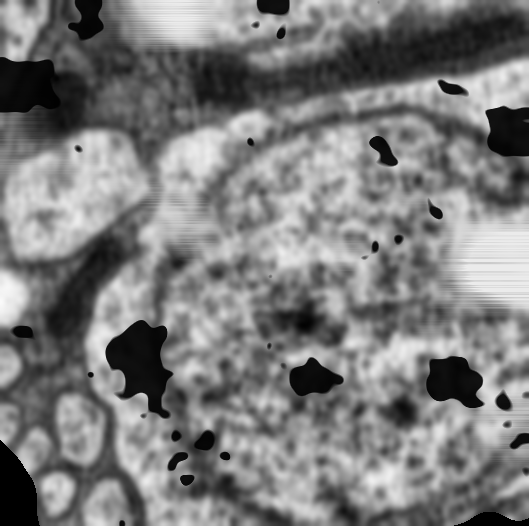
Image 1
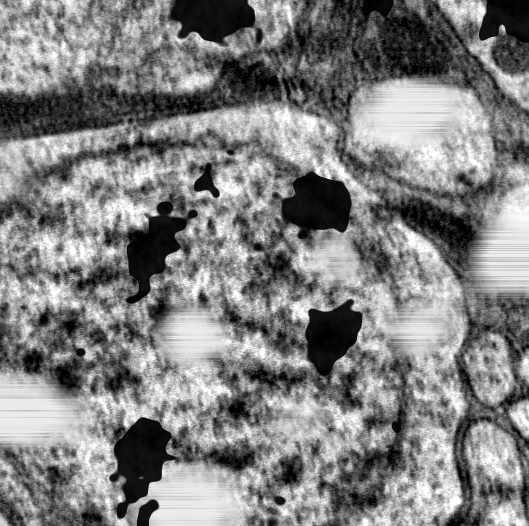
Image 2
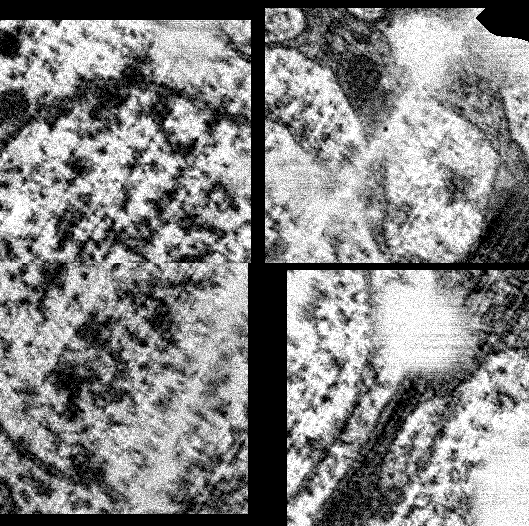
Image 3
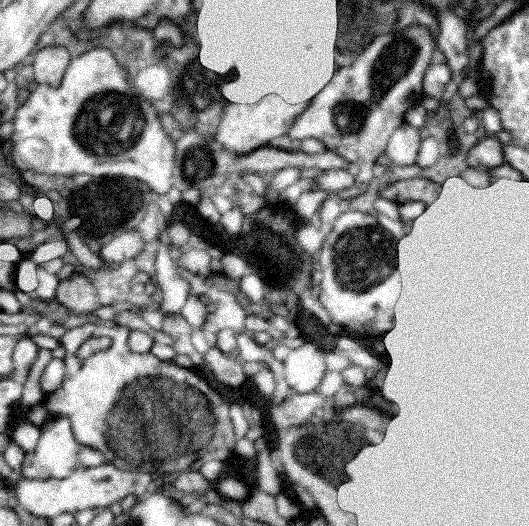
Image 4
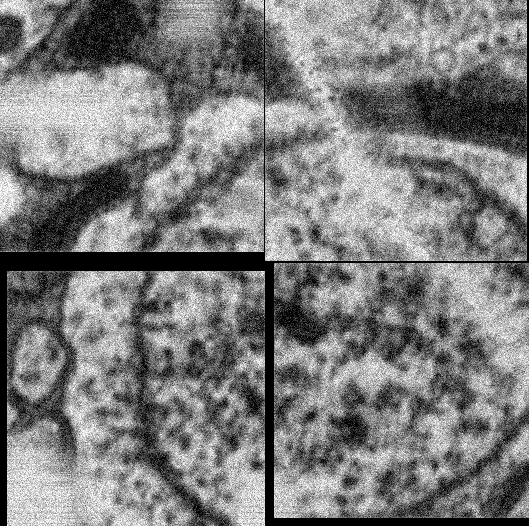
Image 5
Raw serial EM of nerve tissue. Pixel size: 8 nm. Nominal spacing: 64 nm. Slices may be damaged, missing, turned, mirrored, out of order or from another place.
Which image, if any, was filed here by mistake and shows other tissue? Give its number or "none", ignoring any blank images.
4

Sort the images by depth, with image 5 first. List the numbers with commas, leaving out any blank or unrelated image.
5, 1, 3, 2

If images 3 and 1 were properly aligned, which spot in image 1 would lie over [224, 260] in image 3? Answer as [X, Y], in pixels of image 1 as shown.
[276, 296]

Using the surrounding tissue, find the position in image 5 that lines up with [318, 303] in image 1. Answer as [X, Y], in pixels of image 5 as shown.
[305, 300]

